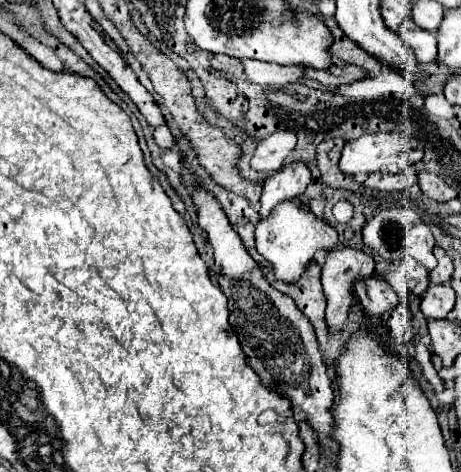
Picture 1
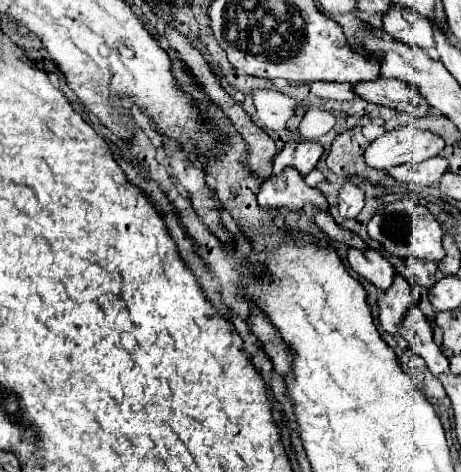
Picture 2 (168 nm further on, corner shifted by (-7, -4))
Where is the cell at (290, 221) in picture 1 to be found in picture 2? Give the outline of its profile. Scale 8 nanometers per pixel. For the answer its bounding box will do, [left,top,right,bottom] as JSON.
[257,170,329,210]

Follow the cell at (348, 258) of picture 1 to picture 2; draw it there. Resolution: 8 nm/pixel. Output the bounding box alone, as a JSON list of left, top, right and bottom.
[315,210,367,250]

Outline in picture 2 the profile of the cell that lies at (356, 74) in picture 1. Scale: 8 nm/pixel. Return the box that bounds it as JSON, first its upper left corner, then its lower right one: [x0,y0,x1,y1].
[351,78,429,118]

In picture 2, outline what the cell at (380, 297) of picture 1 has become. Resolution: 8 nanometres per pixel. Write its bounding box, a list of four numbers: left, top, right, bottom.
[347,248,397,292]

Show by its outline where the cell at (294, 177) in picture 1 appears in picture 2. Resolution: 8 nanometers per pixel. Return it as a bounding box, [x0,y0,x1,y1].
[273,142,323,176]

